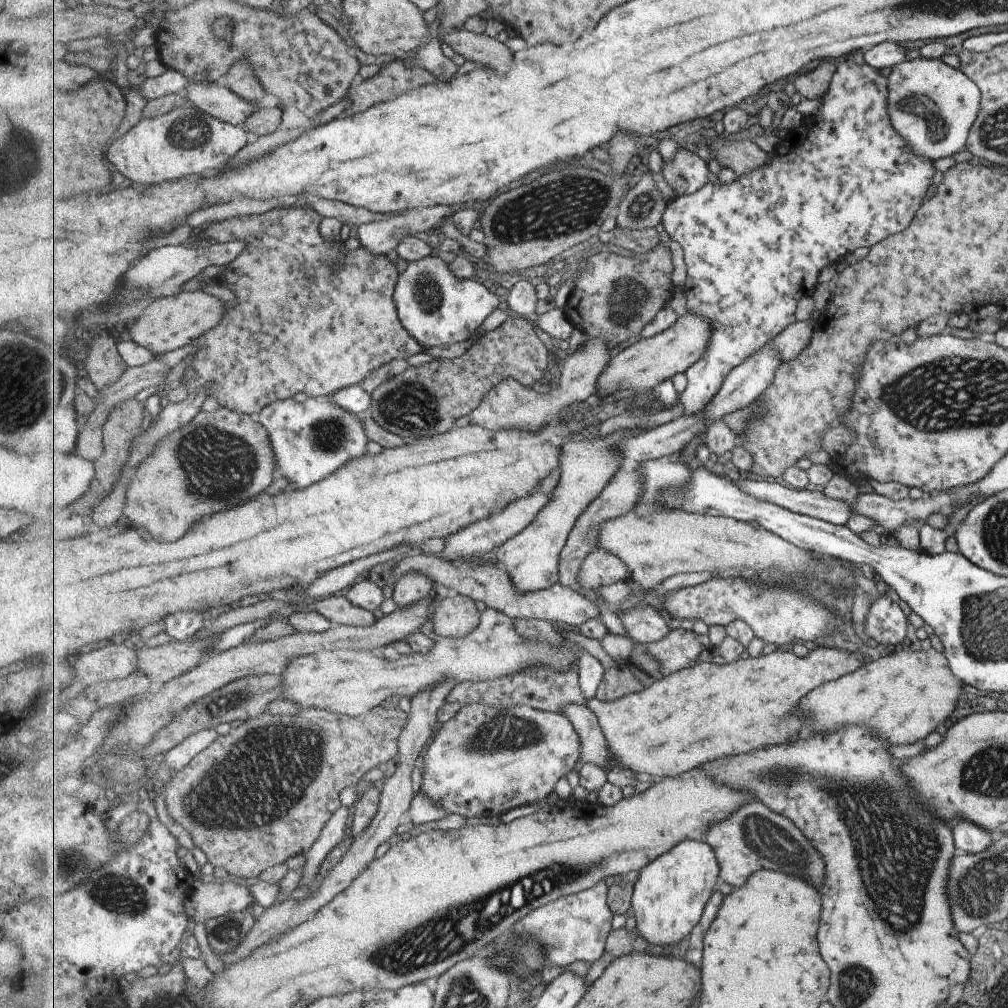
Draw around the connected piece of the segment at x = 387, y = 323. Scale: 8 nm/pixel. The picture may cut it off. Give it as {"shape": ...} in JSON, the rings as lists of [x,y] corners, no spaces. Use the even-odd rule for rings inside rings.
{"shape":[[[307,204],[307,206],[281,206],[281,208],[273,208],[267,214],[255,214],[255,216],[247,216],[247,218],[243,215],[237,215],[236,217],[229,217],[220,221],[214,220],[209,223],[207,228],[204,228],[203,238],[209,238],[210,241],[229,243],[230,241],[251,240],[251,246],[247,244],[247,248],[233,262],[225,266],[220,277],[223,282],[219,281],[220,284],[231,288],[235,292],[235,296],[237,296],[237,300],[241,300],[241,304],[236,304],[235,306],[227,304],[225,318],[221,320],[217,328],[212,328],[205,335],[199,337],[196,351],[186,357],[188,367],[185,369],[184,377],[181,379],[191,393],[195,392],[195,390],[201,390],[201,388],[207,390],[208,387],[208,396],[212,396],[221,407],[229,407],[230,409],[257,417],[260,411],[267,405],[273,404],[278,400],[292,399],[299,392],[305,393],[308,397],[321,395],[331,397],[343,388],[359,385],[359,382],[363,382],[363,378],[369,376],[373,370],[381,368],[383,364],[391,362],[393,358],[395,360],[397,358],[405,359],[423,352],[424,346],[414,336],[411,336],[411,333],[405,328],[398,315],[398,306],[394,301],[394,294],[398,286],[400,274],[397,272],[397,268],[395,268],[395,263],[391,262],[386,255],[377,256],[367,247],[361,246],[358,249],[347,251],[341,240],[333,242],[323,238],[323,234],[319,232],[319,226],[321,226],[323,217],[322,214],[315,210],[313,204]],[[337,330],[341,330],[341,336],[343,336],[341,340],[345,342],[339,350],[337,350]]]}

